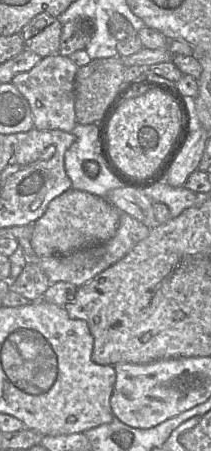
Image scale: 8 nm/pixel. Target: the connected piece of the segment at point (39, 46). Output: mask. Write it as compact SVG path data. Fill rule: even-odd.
M55 19L42 29L25 26L20 33L24 47L39 55L41 58L57 54L60 47L60 37L63 25Z

